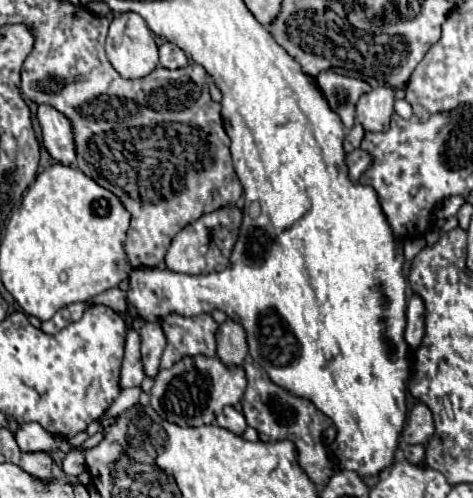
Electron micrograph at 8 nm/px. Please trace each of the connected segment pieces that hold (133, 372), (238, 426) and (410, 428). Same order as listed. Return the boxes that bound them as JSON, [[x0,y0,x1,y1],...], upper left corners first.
[[120,329,146,389],[216,407,248,435],[404,403,434,445]]

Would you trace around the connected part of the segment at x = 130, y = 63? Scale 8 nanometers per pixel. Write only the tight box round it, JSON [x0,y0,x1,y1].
[106,13,158,79]

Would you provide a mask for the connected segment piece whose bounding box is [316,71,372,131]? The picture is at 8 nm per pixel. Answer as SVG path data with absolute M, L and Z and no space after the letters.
M322 71L316 77L316 83L318 83L324 99L330 103L330 109L340 115L346 131L350 131L354 125L356 103L372 87L362 79L344 77L344 75L338 75L334 71Z

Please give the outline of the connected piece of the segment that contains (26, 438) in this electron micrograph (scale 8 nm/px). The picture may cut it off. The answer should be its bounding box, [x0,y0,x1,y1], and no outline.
[16,423,82,452]

